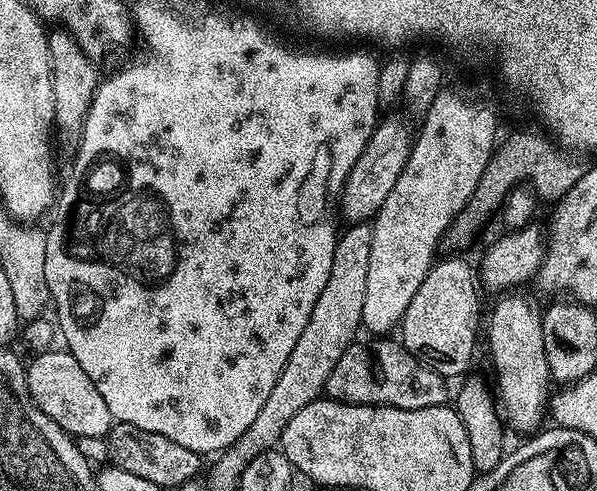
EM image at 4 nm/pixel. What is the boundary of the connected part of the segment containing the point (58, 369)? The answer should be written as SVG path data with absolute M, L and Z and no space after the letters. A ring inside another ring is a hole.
M49 350L39 353L33 364L27 365L28 389L32 395L32 402L62 430L73 438L85 436L88 440L96 440L107 437L113 426L113 418L110 414L110 406L106 406L102 394L98 394L98 386L90 382L86 370L78 366L78 358L74 358L66 350Z

